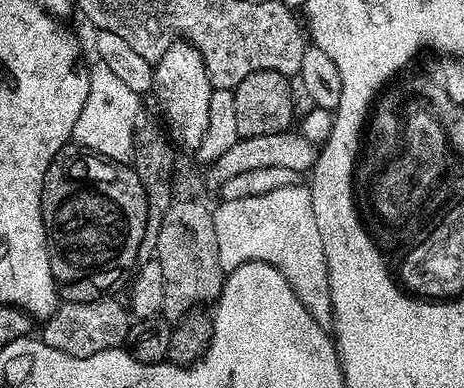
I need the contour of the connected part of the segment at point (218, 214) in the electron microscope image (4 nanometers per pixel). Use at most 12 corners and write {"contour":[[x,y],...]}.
{"contour":[[310,185],[220,201],[224,272],[264,262],[335,325]]}

